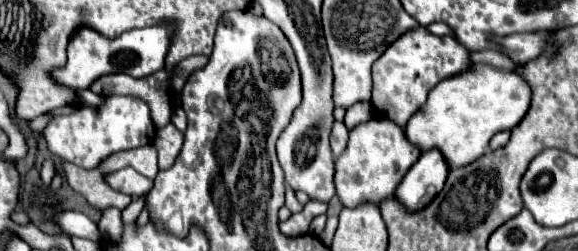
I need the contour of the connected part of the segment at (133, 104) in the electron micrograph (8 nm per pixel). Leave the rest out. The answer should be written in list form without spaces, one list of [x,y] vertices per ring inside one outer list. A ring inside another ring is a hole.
[[[109,96],[101,108],[79,108],[69,116],[57,116],[45,128],[45,140],[51,154],[65,158],[71,164],[97,164],[107,156],[151,144],[155,138],[149,104],[135,96]]]

